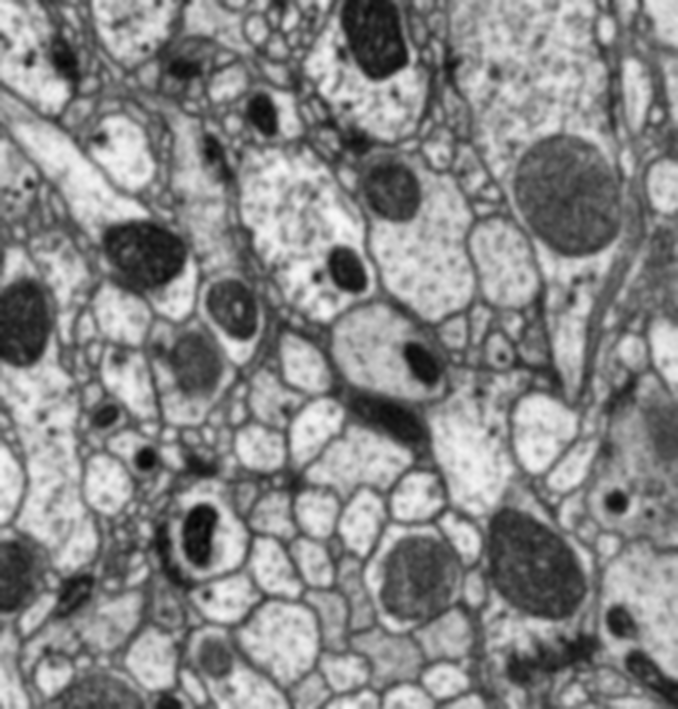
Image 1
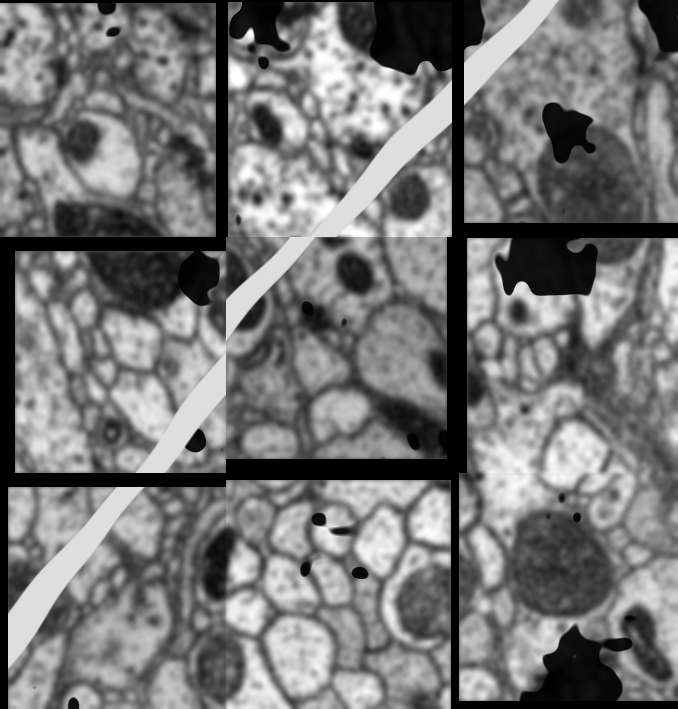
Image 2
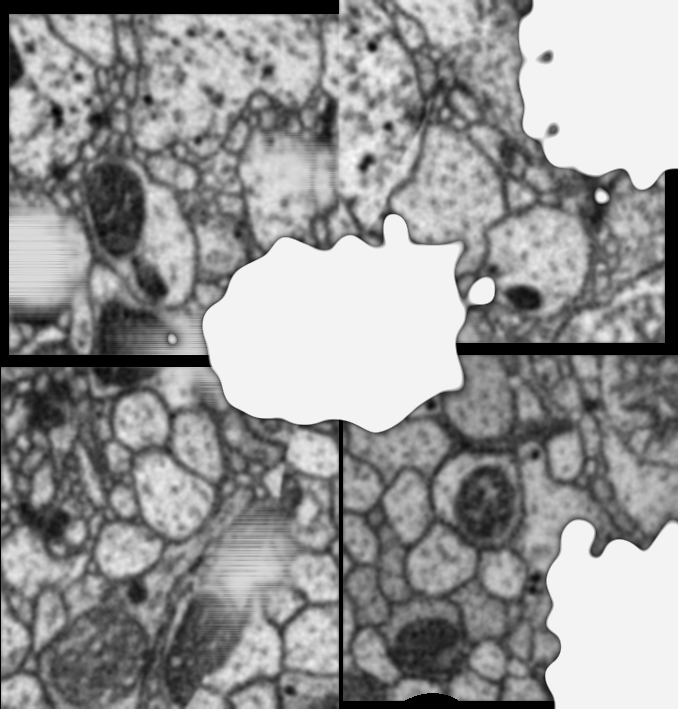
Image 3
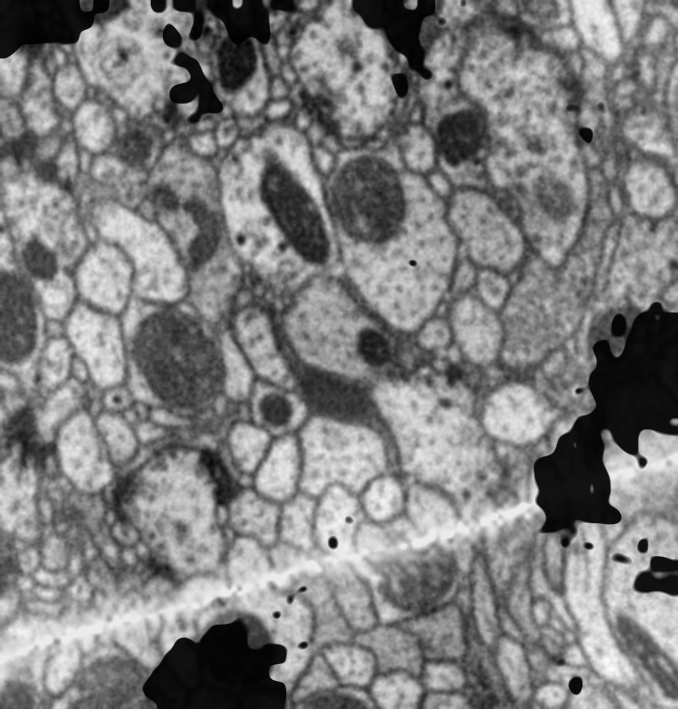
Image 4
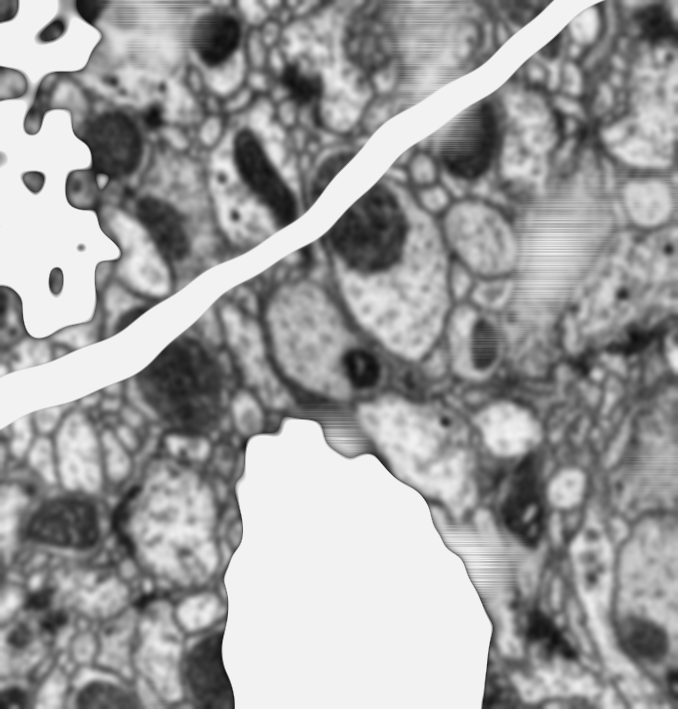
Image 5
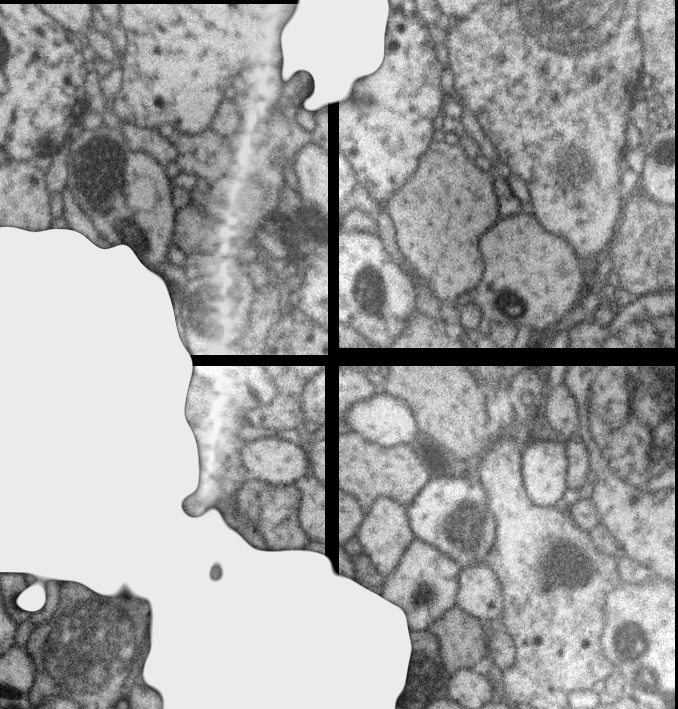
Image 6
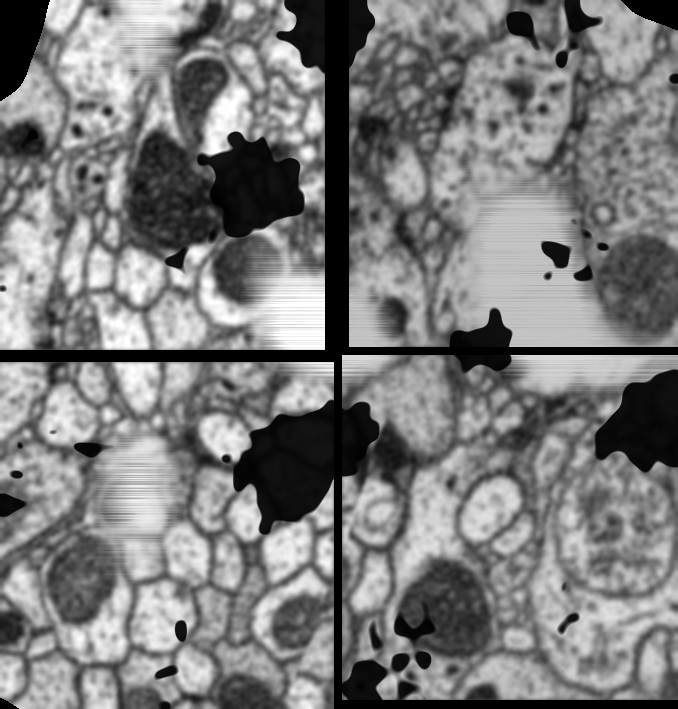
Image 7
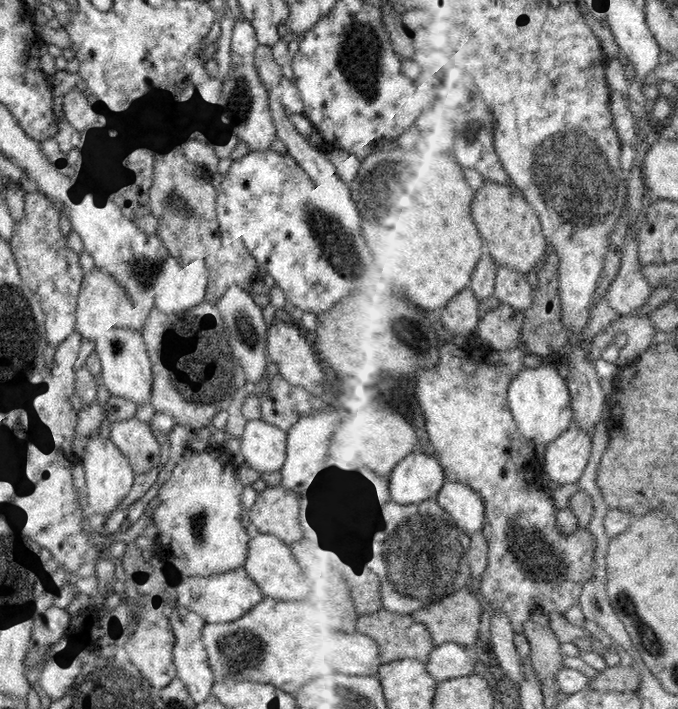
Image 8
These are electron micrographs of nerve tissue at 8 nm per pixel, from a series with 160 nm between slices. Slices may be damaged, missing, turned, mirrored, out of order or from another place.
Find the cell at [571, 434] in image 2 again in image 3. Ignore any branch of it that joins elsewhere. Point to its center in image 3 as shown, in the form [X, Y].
[566, 459]

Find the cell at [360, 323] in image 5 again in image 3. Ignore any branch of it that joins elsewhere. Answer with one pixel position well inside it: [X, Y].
[456, 192]

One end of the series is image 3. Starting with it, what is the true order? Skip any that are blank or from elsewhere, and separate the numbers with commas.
3, 6, 7, 2, 1, 8, 4, 5

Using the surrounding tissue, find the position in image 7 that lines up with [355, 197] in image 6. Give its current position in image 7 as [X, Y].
[423, 244]

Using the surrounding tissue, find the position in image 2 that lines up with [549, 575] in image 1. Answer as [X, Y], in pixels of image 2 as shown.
[566, 576]

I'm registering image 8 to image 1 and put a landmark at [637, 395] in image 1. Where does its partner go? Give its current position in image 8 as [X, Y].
[648, 378]

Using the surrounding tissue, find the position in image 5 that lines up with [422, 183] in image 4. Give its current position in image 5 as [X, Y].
[427, 206]

